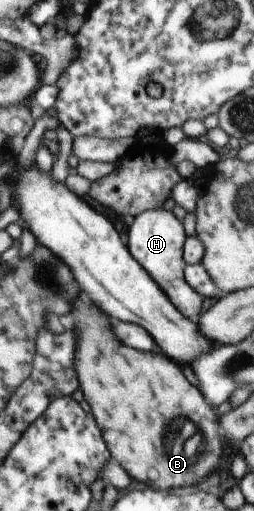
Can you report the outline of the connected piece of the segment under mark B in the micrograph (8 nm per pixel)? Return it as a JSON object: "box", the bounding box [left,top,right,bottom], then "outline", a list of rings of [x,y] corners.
{"box":[72,298,222,493],"outline":[[[76,298],[76,310],[72,310],[72,318],[78,332],[73,366],[83,400],[90,406],[89,412],[100,428],[110,457],[130,474],[129,478],[149,490],[168,493],[178,488],[194,487],[214,473],[222,456],[222,440],[218,434],[216,416],[200,392],[186,382],[180,368],[160,354],[136,352],[120,344],[110,334],[106,316],[88,302],[80,302]]]}

